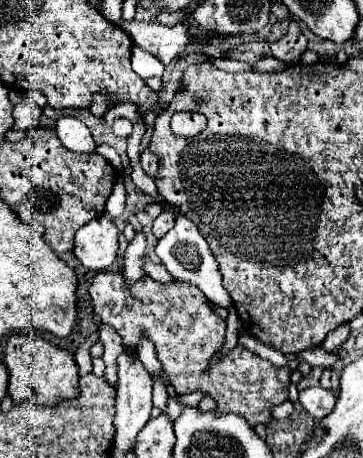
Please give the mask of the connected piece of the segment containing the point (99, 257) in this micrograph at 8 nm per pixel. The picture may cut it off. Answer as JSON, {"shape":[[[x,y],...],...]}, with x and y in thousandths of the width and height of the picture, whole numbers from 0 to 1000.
{"shape":[[[264,474],[215,500],[204,517],[204,557],[248,592],[292,592],[314,579],[325,548],[325,500],[298,474]]]}

